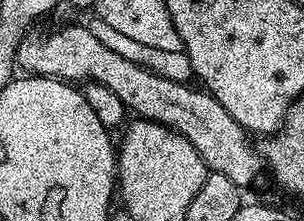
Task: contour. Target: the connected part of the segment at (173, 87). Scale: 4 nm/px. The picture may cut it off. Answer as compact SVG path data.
M87 25L60 26L57 30L52 30L49 34L42 35L41 38L26 37L17 50L16 61L21 67L24 65L28 69L25 71L32 76L59 78L69 84L84 84L87 82L106 84L106 88L110 88L110 92L115 92L122 100L125 108L131 113L133 110L133 115L136 118L149 118L152 122L168 126L170 129L186 136L194 145L194 148L198 149L198 154L202 156L202 160L208 166L209 171L226 176L235 186L241 188L251 187L255 180L252 174L263 171L263 157L257 147L255 150L252 146L249 133L237 124L237 121L230 116L226 108L219 104L216 98L208 91L197 87L194 87L194 89L192 88L193 85L175 82L165 78L165 76L156 75L154 72L147 70L146 67L140 67L136 63L131 63L130 60L123 59L113 49L106 48L88 30Z

